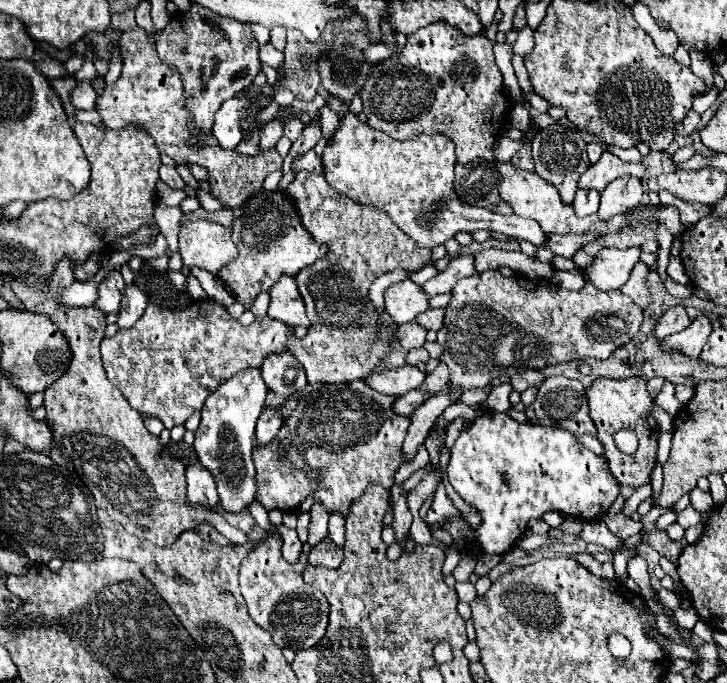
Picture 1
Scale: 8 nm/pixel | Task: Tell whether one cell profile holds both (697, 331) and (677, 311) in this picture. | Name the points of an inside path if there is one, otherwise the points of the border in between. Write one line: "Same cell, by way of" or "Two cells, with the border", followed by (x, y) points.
Two cells, with the border (659, 341), (662, 341), (664, 338), (667, 338), (672, 334), (684, 330), (684, 328), (687, 328), (691, 324), (691, 321)

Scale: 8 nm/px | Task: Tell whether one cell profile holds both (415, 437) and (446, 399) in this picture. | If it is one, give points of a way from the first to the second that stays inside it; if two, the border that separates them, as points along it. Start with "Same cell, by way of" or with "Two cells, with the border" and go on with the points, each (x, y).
Same cell, by way of (423, 429)

